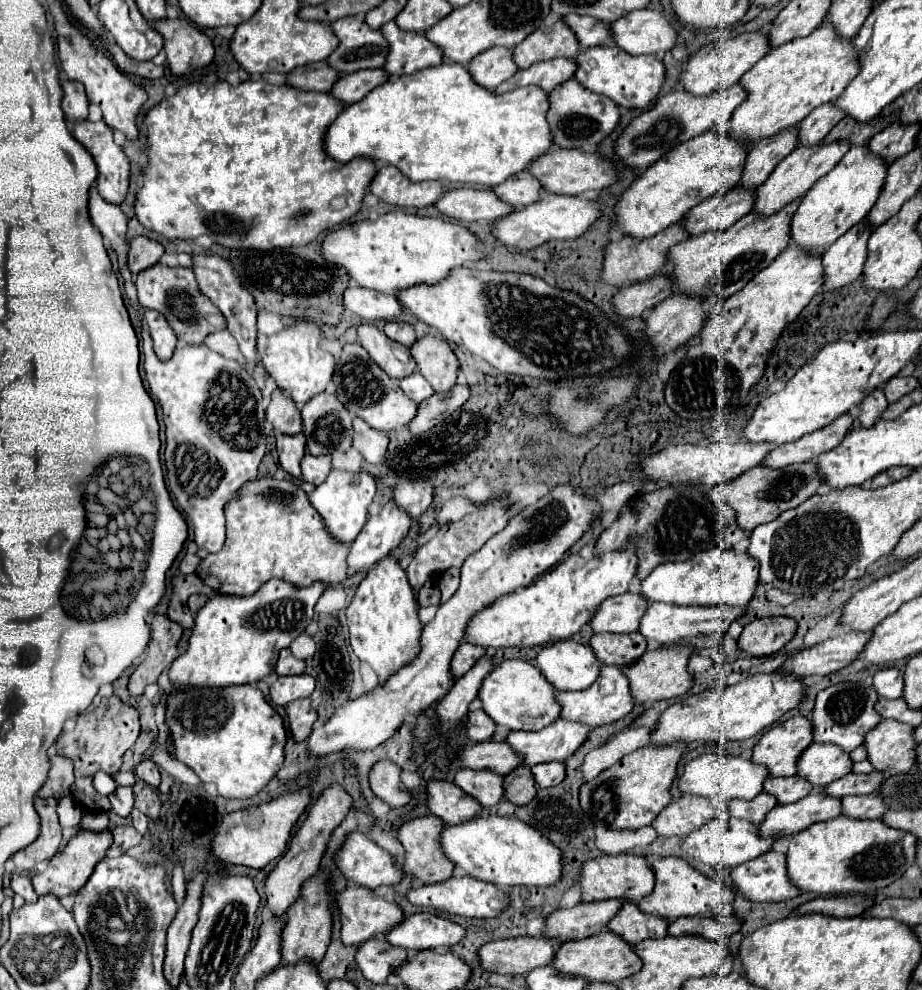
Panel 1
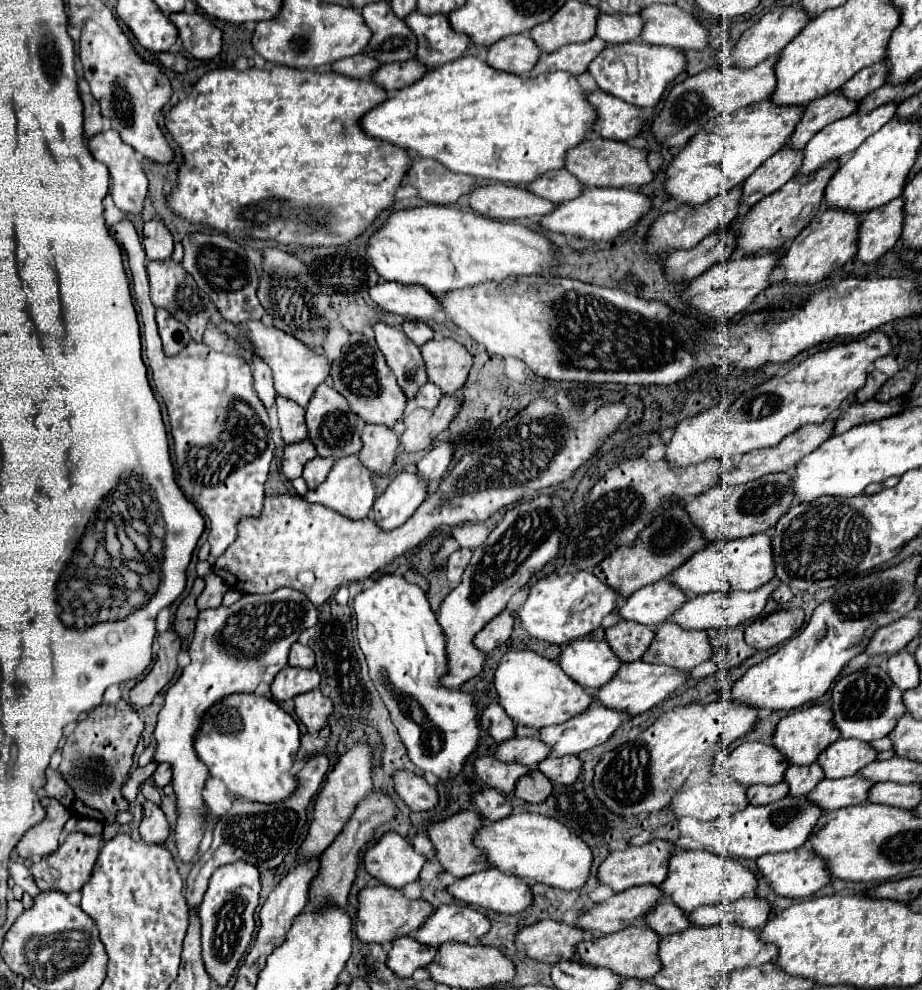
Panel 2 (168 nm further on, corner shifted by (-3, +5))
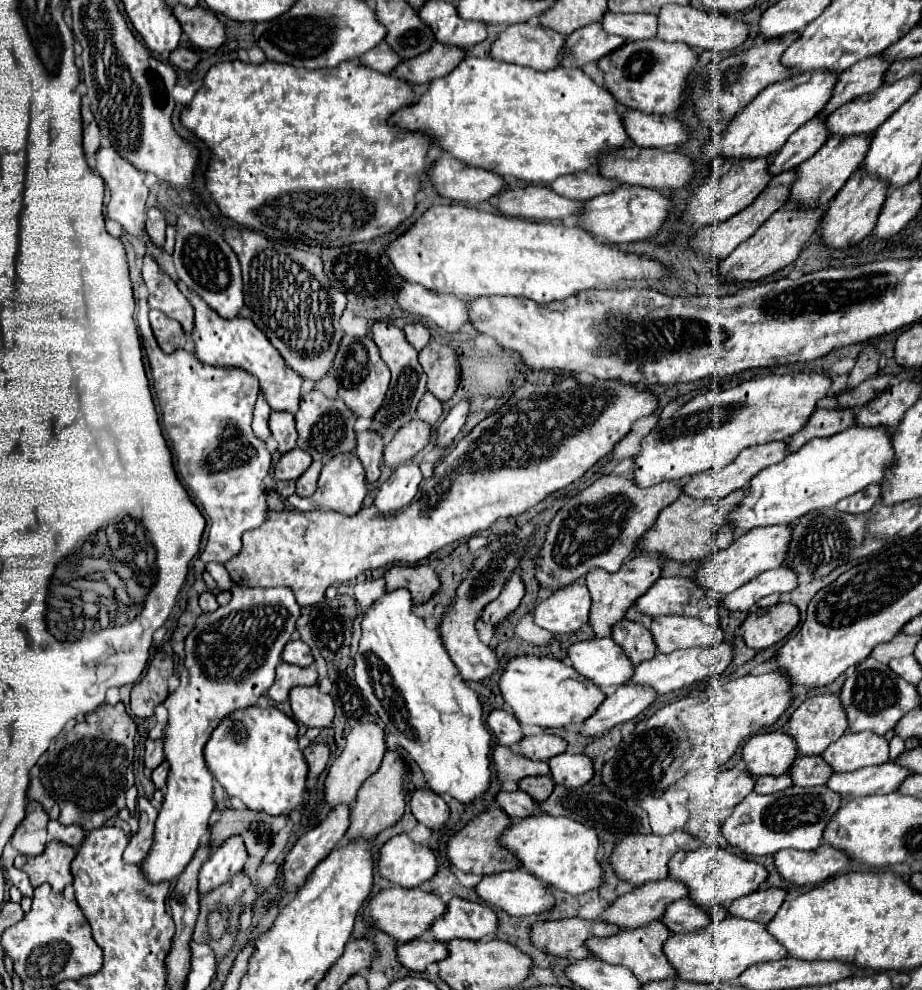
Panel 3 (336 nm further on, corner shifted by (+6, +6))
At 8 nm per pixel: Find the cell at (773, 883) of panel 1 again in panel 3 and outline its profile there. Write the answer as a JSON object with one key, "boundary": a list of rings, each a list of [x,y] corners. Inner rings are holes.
{"boundary":[[[820,844],[816,850],[780,850],[774,854],[774,866],[780,876],[796,886],[816,886],[848,866],[850,858],[834,850],[830,844]]]}

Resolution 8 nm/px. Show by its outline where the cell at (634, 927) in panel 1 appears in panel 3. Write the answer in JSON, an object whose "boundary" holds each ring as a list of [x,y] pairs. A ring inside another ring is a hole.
{"boundary":[[[682,898],[666,908],[662,922],[670,932],[692,932],[704,928],[710,922],[710,916],[688,898]]]}

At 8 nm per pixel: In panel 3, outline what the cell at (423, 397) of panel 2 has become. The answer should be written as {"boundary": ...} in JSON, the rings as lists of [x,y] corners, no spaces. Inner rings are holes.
{"boundary":[[[426,392],[424,398],[420,400],[420,406],[418,406],[416,414],[418,414],[420,420],[424,420],[424,422],[428,422],[428,424],[436,424],[436,420],[438,420],[440,414],[442,414],[442,402],[436,400],[430,392]]]}

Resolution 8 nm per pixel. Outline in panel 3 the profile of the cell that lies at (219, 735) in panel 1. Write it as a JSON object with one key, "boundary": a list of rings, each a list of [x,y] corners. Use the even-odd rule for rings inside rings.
{"boundary":[[[248,706],[244,710],[236,710],[216,726],[204,746],[204,760],[208,762],[210,774],[226,788],[230,796],[240,798],[248,808],[262,810],[266,814],[290,814],[298,804],[304,804],[304,786],[306,786],[306,760],[298,748],[298,726],[292,718],[282,714],[278,708],[260,708]]]}

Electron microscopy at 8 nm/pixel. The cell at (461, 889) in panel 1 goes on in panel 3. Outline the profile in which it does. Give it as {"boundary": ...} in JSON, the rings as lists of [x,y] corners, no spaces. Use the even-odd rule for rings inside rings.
{"boundary":[[[524,868],[484,876],[474,890],[488,906],[504,910],[510,916],[542,914],[554,904],[548,888]]]}

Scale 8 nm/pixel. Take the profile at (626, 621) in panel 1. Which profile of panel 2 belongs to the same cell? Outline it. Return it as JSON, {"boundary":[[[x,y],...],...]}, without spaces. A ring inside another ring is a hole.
{"boundary":[[[667,579],[641,587],[635,591],[625,605],[621,607],[621,617],[629,621],[637,621],[643,625],[657,625],[667,621],[683,603],[687,601],[687,595],[669,583]]]}

